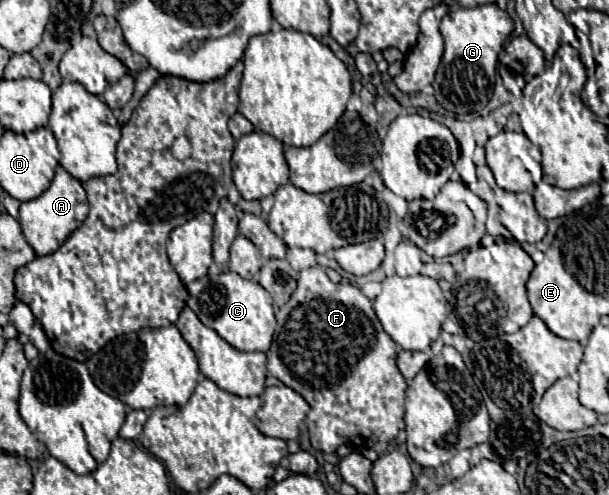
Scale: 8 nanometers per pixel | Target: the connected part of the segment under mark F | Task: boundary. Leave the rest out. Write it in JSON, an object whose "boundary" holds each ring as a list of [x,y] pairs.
{"boundary":[[[309,267],[309,269],[303,269],[299,273],[299,281],[297,281],[297,291],[291,295],[289,303],[283,305],[277,313],[277,335],[273,337],[273,343],[267,351],[267,371],[279,379],[281,383],[285,383],[287,387],[291,387],[293,391],[297,391],[309,405],[311,405],[311,411],[307,415],[307,427],[309,427],[309,439],[311,439],[311,445],[317,449],[317,451],[323,451],[323,453],[333,453],[339,445],[351,445],[355,449],[367,449],[367,447],[373,447],[377,441],[391,441],[397,437],[397,433],[401,429],[405,429],[405,421],[403,421],[403,415],[405,415],[405,389],[407,389],[407,383],[405,383],[405,377],[401,375],[399,367],[397,367],[397,343],[393,343],[393,339],[383,331],[375,311],[373,311],[373,303],[355,287],[351,285],[349,281],[341,281],[341,283],[333,283],[327,273],[321,269],[321,267]]]}

